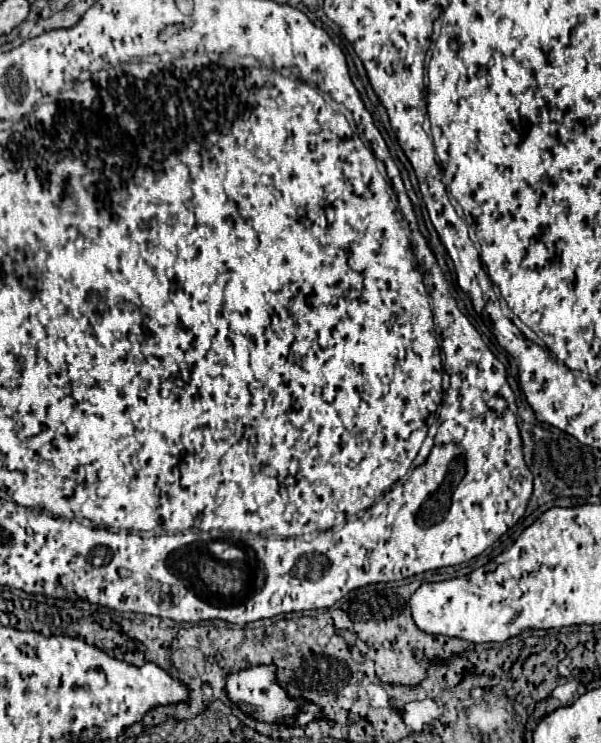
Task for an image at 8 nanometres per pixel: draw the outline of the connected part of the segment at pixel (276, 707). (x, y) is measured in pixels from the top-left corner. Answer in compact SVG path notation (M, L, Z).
M254 666L254 668L246 668L240 670L236 674L230 674L226 680L226 692L230 696L230 700L234 704L238 704L246 714L260 718L262 722L282 722L282 724L290 724L288 720L292 718L292 712L296 712L296 716L300 716L300 720L294 720L294 724L308 724L308 720L316 718L316 708L300 708L300 704L292 704L292 700L288 700L288 694L276 684L276 668L272 666Z

